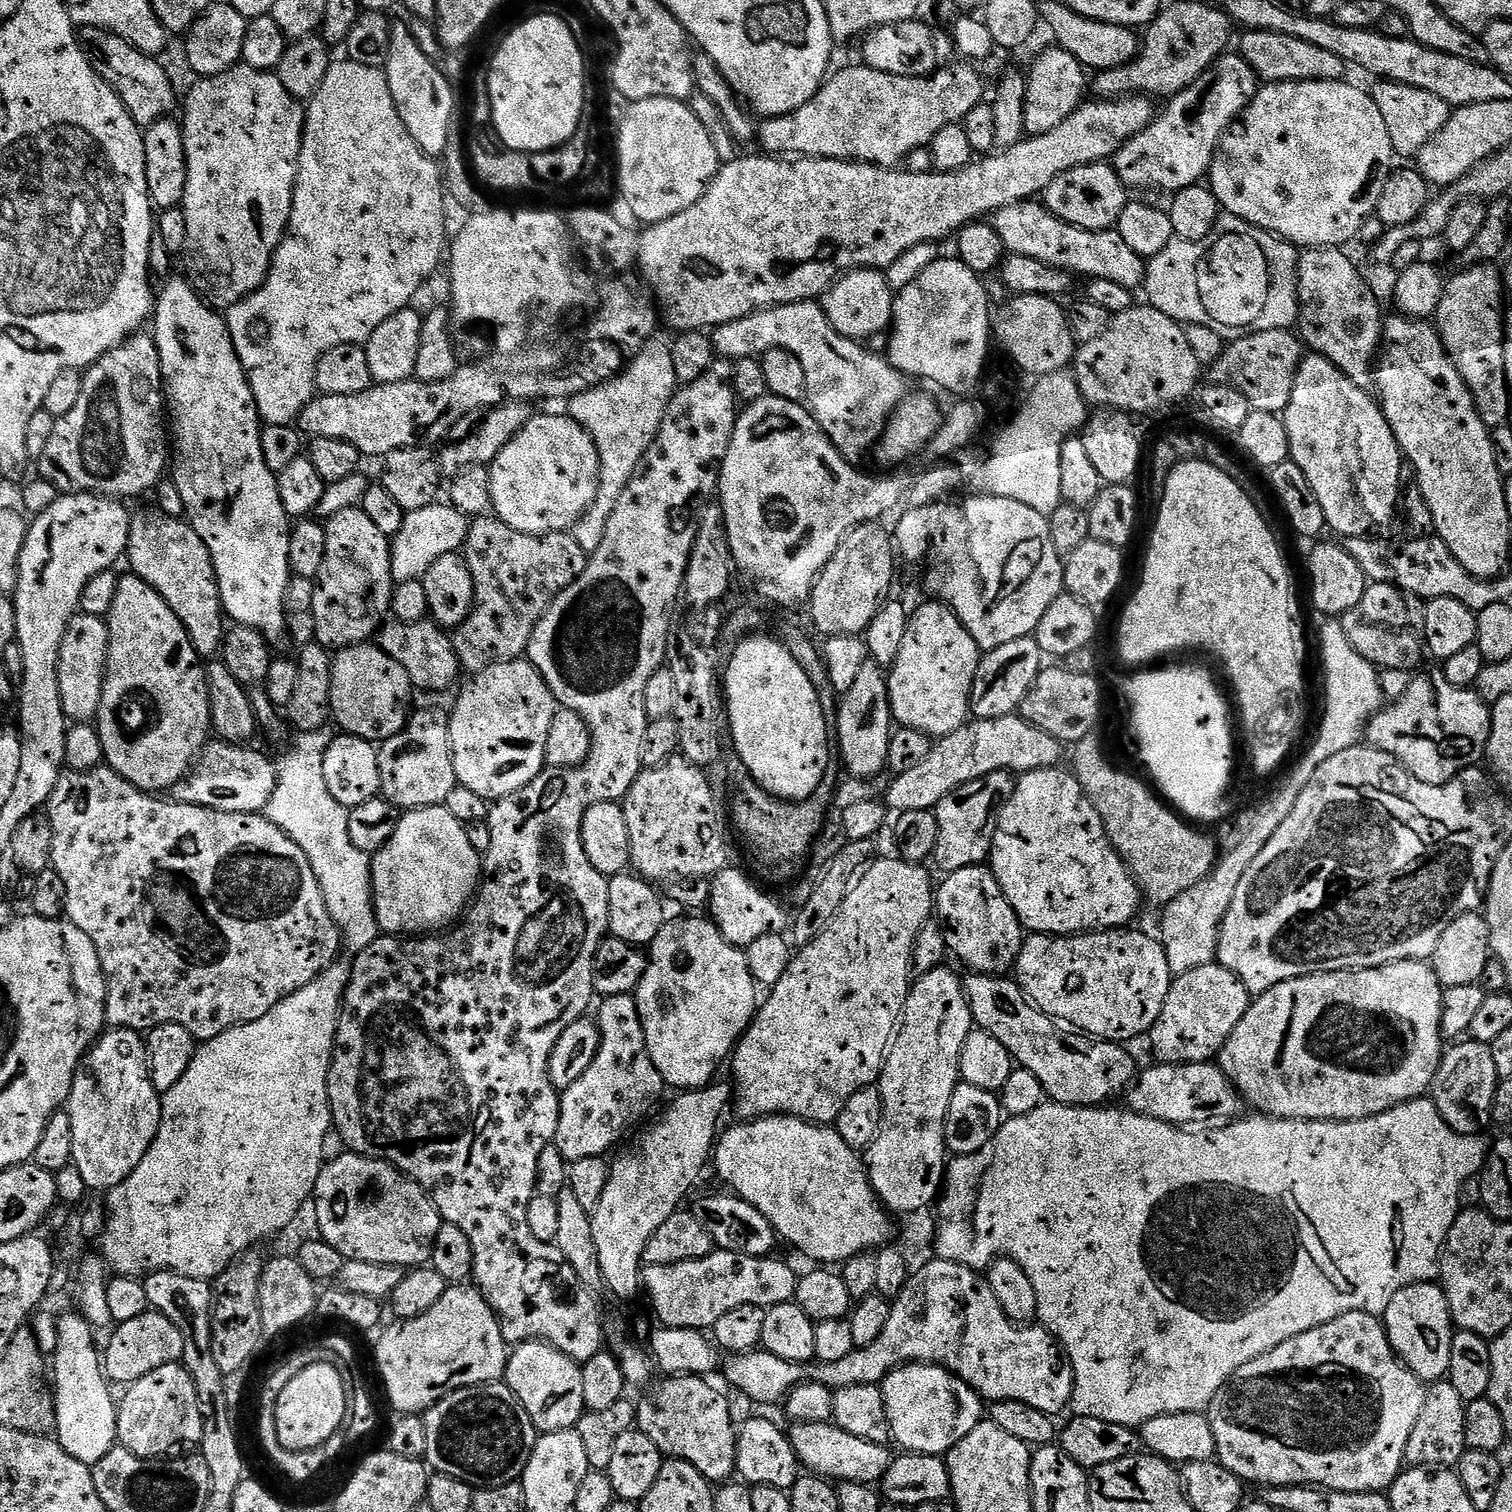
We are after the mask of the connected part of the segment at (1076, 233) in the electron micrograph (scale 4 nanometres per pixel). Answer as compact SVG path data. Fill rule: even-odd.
M1040 202L1012 204L995 213L990 221L991 227L1000 237L1001 245L1011 255L1032 258L1052 268L1062 268L1077 277L1080 275L1093 280L1116 282L1118 286L1129 290L1141 287L1145 261L1122 242L1120 233L1115 230L1091 232L1076 228L1052 215Z

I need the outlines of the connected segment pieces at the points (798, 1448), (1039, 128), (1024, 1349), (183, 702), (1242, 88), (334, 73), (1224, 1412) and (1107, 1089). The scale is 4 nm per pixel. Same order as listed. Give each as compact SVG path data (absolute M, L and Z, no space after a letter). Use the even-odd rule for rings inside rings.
M799 1422L800 1424L796 1424L793 1428L790 1428L790 1439L792 1441L792 1452L794 1453L795 1459L796 1456L798 1459L801 1460L802 1463L805 1464L807 1471L809 1473L815 1474L821 1478L827 1478L829 1481L832 1482L839 1482L839 1481L861 1481L861 1482L871 1482L870 1480L879 1481L881 1477L887 1473L890 1465L893 1463L893 1453L888 1453L889 1450L885 1445L882 1444L870 1444L867 1440L863 1440L862 1438L858 1438L854 1434L846 1434L846 1430L842 1430L841 1428L837 1428L835 1423L832 1422Z
M1057 44L1049 45L1033 60L1025 75L1023 126L1025 133L1032 138L1047 135L1050 130L1067 121L1081 106L1088 90L1088 74L1084 65L1065 48Z
M932 1258L932 1268L926 1268L922 1264L920 1266L924 1272L920 1271L920 1276L916 1276L916 1280L912 1280L912 1284L907 1284L908 1292L904 1292L904 1300L900 1300L900 1308L896 1310L896 1316L892 1316L892 1324L888 1324L888 1332L879 1332L884 1335L884 1340L880 1340L880 1344L876 1344L876 1348L872 1348L872 1352L864 1352L864 1356L852 1356L852 1360L848 1360L845 1356L838 1361L825 1362L797 1362L795 1360L783 1360L777 1356L771 1356L769 1352L763 1350L752 1350L747 1354L737 1355L732 1358L732 1361L725 1366L724 1372L728 1375L728 1380L741 1392L744 1396L749 1396L752 1400L761 1400L762 1403L768 1404L771 1400L776 1400L787 1397L792 1389L801 1385L803 1382L811 1382L819 1384L825 1389L832 1390L841 1388L844 1385L850 1384L875 1384L883 1381L884 1377L894 1369L899 1368L902 1364L909 1364L911 1362L923 1362L925 1364L937 1364L940 1368L946 1368L949 1372L953 1372L959 1380L966 1382L971 1388L976 1391L977 1396L983 1398L985 1401L991 1402L996 1400L1017 1400L1018 1402L1026 1403L1027 1406L1032 1406L1034 1410L1044 1412L1047 1414L1055 1414L1066 1408L1066 1401L1072 1394L1072 1378L1066 1371L1065 1361L1062 1359L1062 1349L1057 1341L1043 1328L1042 1326L1021 1326L1016 1321L1009 1318L998 1306L998 1300L994 1298L994 1294L990 1290L987 1279L980 1278L976 1280L977 1273L966 1267L965 1264L956 1264L952 1260L943 1258Z
M128 574L128 584L124 584L124 592L120 592L120 600L116 600L116 612L112 612L112 676L108 678L108 687L106 693L102 696L102 704L116 704L116 700L120 700L120 696L124 696L124 692L131 690L143 690L150 693L151 698L155 699L160 704L161 711L164 714L161 717L161 721L158 724L156 731L143 731L139 735L129 735L125 738L122 735L123 727L121 725L120 717L111 713L110 710L101 707L98 712L98 716L101 716L100 720L100 732L98 731L98 744L102 749L103 759L109 768L117 773L122 779L128 780L134 788L141 790L147 790L149 793L159 793L159 788L168 788L177 785L181 778L189 771L190 761L193 759L194 751L192 752L192 688L188 685L190 681L190 675L188 674L184 664L180 664L177 654L177 642L184 637L185 631L180 627L178 620L169 616L169 610L167 604L161 599L160 595L156 593L153 588L149 588L143 580L137 578L134 574Z
M1224 52L1217 57L1208 70L1204 71L1188 87L1167 99L1164 110L1155 115L1152 123L1132 139L1127 140L1110 160L1125 189L1148 188L1175 194L1182 189L1195 187L1206 175L1215 152L1216 144L1227 127L1244 112L1260 89L1256 72L1239 53Z
M355 62L343 63L333 63L329 67L324 73L324 81L307 101L309 104L304 116L304 136L300 140L298 162L295 161L294 164L288 222L285 225L285 233L273 252L268 276L256 292L245 296L240 304L233 304L227 309L226 336L234 349L235 359L238 364L238 359L240 359L240 364L244 367L245 374L248 375L248 388L252 391L253 398L256 399L256 408L260 411L265 425L291 425L313 395L314 369L319 356L332 351L333 348L363 345L371 332L384 319L396 312L396 304L403 304L405 308L409 307L411 296L419 288L421 291L422 285L441 263L441 253L439 251L436 253L435 248L436 242L438 244L435 174L425 165L424 153L410 139L407 130L400 123L396 109L392 107L392 98L388 94L388 86L381 69Z
M1344 1312L1331 1324L1320 1324L1316 1328L1311 1328L1310 1331L1304 1332L1301 1336L1295 1336L1293 1340L1279 1344L1275 1352L1267 1352L1250 1362L1246 1362L1216 1391L1206 1409L1210 1430L1213 1431L1213 1438L1216 1443L1215 1459L1234 1477L1236 1473L1240 1472L1240 1452L1244 1452L1244 1456L1252 1456L1252 1452L1266 1453L1264 1468L1260 1468L1260 1460L1256 1460L1256 1456L1252 1456L1252 1460L1248 1460L1248 1464L1244 1464L1244 1482L1268 1480L1264 1482L1275 1482L1280 1486L1315 1486L1330 1492L1383 1493L1387 1484L1395 1482L1396 1475L1400 1472L1400 1464L1405 1463L1404 1447L1407 1445L1412 1430L1413 1421L1411 1417L1422 1416L1426 1402L1430 1398L1430 1392L1440 1390L1440 1388L1453 1390L1452 1383L1448 1380L1433 1382L1419 1380L1411 1371L1404 1368L1399 1357L1390 1346L1383 1321L1379 1317L1371 1316L1368 1312ZM1244 1428L1248 1428L1248 1436L1256 1436L1256 1432L1265 1432L1265 1440L1248 1440L1248 1444L1244 1444L1244 1448L1240 1448L1240 1440L1244 1440Z
M972 974L969 977L962 985L975 1027L996 1038L1009 1057L1020 1063L1017 1065L1023 1071L1034 1074L1049 1101L1104 1106L1111 1101L1108 1100L1111 1096L1125 1091L1134 1071L1131 1058L1120 1049L1123 1047L1119 1043L1097 1042L1087 1035L1065 1030L1039 1008L1033 1008L1011 979L996 974Z

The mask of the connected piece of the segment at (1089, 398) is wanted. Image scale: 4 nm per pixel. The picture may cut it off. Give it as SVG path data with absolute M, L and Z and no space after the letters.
M1133 306L1125 312L1117 312L1104 324L1092 340L1081 343L1075 349L1070 372L1076 381L1080 395L1089 405L1101 404L1101 409L1120 409L1127 414L1148 411L1163 403L1186 399L1198 385L1202 367L1184 337L1185 329L1166 314L1149 306Z

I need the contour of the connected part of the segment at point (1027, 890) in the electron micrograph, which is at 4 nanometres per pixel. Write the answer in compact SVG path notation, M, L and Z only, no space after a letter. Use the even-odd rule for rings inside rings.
M1059 767L1039 768L1029 772L1021 772L1015 777L1016 785L1012 788L1012 793L1008 796L1008 801L1001 803L994 812L994 827L992 832L992 853L989 854L988 860L992 863L990 875L996 881L996 887L1000 890L1000 895L1004 897L1008 907L1011 908L1013 917L1020 920L1028 927L1027 931L1032 934L1043 934L1045 936L1070 936L1073 934L1083 934L1097 930L1111 930L1113 928L1122 928L1131 925L1132 915L1136 912L1136 907L1142 900L1142 892L1138 887L1127 864L1121 860L1115 848L1112 848L1110 842L1104 835L1103 826L1100 824L1100 818L1091 804L1084 796L1078 781L1072 774L1067 771L1060 772Z

